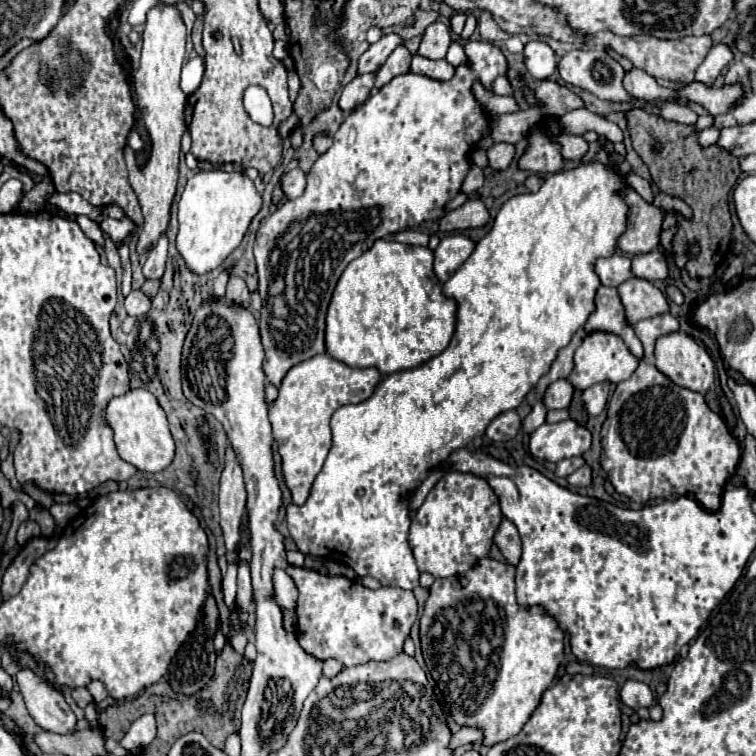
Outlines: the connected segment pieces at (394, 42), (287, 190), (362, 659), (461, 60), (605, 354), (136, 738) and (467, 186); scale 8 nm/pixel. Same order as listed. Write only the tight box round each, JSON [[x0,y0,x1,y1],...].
[[357,34,401,76],[281,168,305,198],[285,566,417,666],[445,40,471,66],[567,332,639,390],[119,714,155,750],[461,164,483,194]]

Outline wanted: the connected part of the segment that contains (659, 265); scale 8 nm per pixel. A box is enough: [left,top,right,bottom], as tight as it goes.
[631,250,667,280]

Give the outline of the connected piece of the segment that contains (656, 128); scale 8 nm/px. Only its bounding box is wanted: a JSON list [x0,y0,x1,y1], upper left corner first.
[627,108,741,278]

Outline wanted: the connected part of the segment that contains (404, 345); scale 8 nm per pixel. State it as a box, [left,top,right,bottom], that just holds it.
[325,240,457,376]

